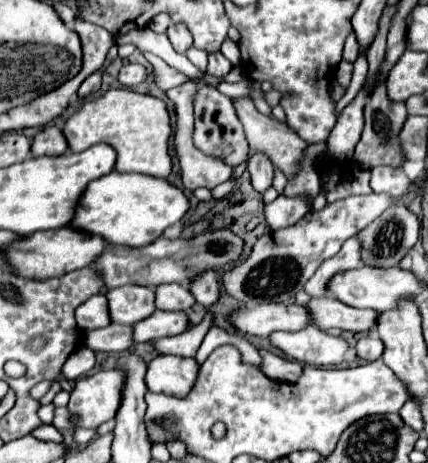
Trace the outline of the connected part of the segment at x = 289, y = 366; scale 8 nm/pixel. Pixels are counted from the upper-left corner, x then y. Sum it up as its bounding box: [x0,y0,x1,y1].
[263,352,303,382]

